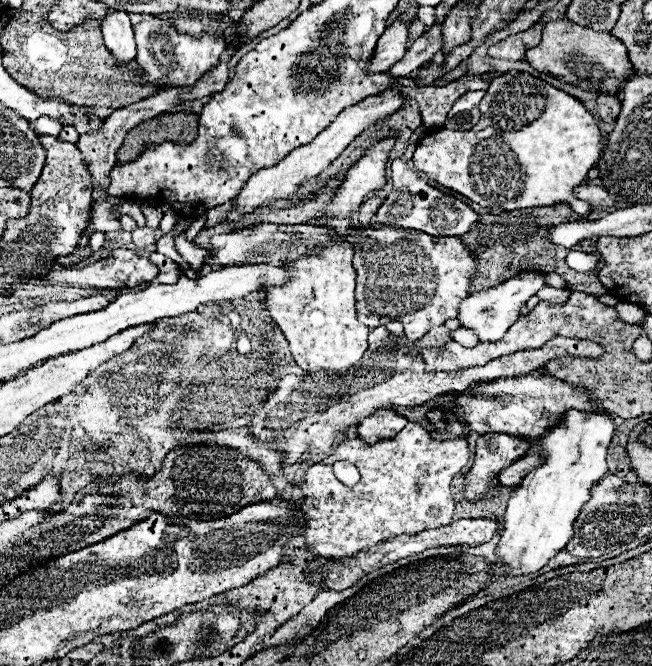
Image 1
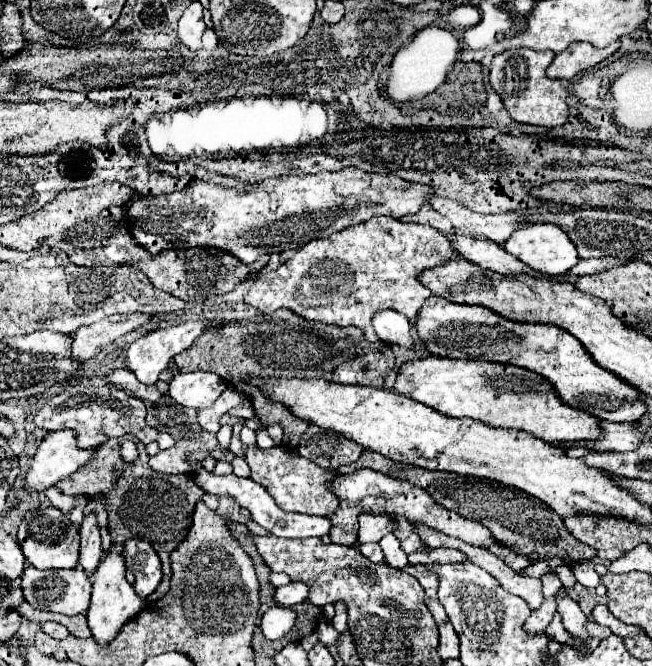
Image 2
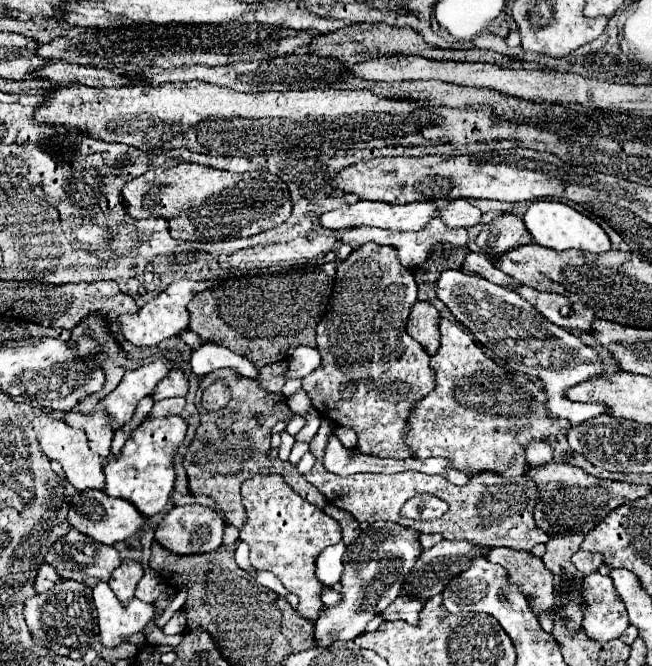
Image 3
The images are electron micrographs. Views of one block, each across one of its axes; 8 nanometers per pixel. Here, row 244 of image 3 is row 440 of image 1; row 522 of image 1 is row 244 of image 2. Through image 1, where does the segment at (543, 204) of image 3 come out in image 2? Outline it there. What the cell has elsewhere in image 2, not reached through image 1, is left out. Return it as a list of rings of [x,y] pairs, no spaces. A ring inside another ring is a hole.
[[[526,224],[518,228],[502,246],[506,252],[522,260],[528,268],[534,268],[536,272],[550,276],[550,278],[560,278],[570,272],[574,264],[578,264],[578,254],[570,238],[556,226],[556,224]]]

